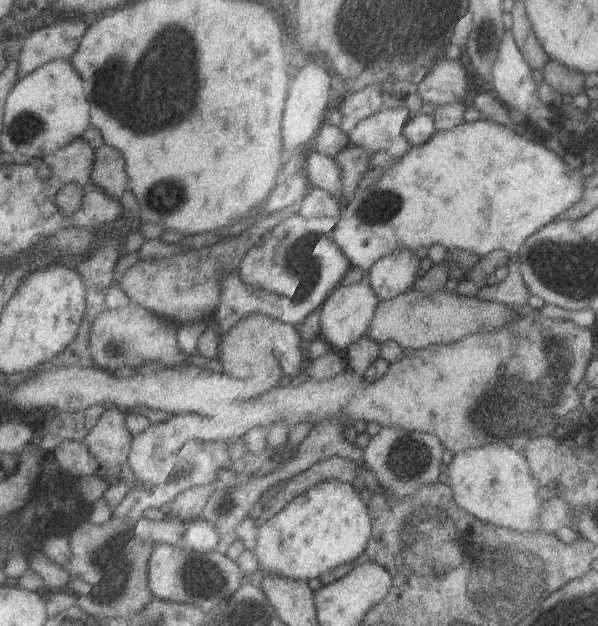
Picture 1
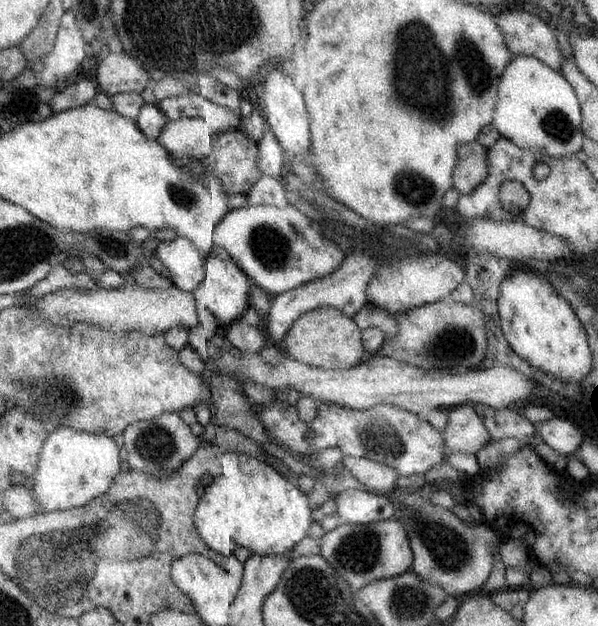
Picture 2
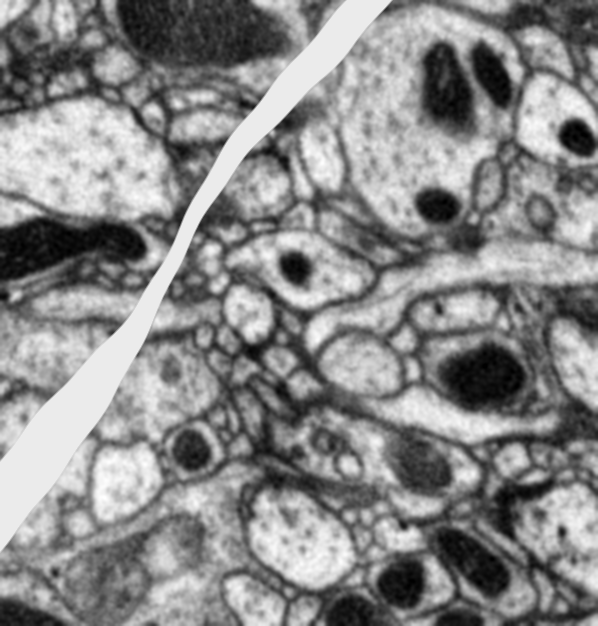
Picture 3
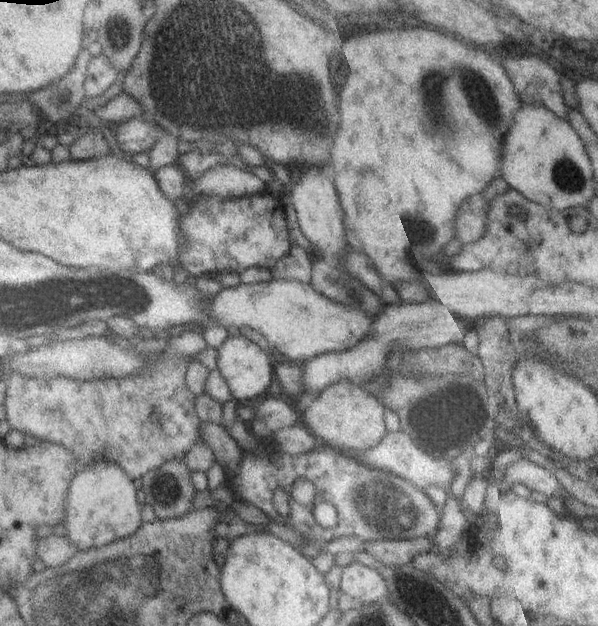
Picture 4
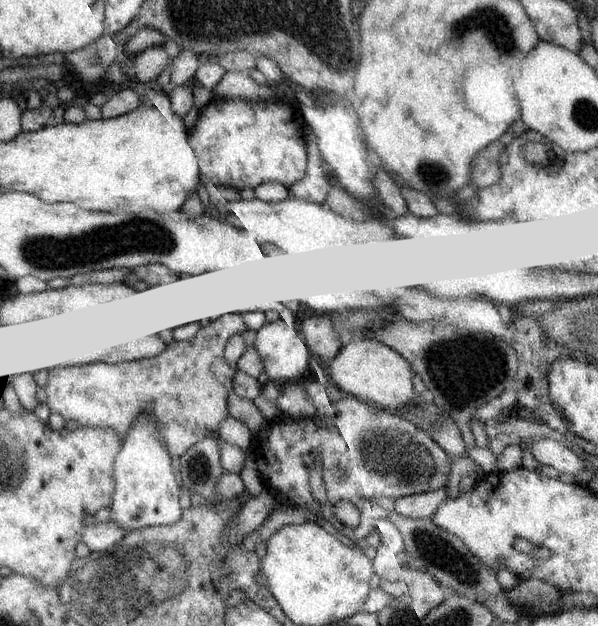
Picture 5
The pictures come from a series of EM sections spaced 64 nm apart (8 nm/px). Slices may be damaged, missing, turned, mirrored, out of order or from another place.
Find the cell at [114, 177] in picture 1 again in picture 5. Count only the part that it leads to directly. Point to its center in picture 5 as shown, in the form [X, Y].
[485, 163]

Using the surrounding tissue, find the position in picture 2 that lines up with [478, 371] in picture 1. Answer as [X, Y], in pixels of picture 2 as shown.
[88, 357]

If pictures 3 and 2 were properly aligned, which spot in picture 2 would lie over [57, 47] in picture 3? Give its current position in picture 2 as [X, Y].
[63, 62]

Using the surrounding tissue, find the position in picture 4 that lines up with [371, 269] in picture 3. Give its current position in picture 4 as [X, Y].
[360, 321]

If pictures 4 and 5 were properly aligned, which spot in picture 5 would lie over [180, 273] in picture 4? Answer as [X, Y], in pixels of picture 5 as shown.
[209, 213]

